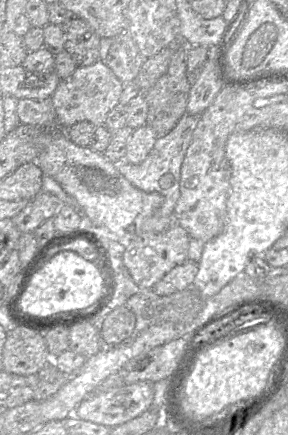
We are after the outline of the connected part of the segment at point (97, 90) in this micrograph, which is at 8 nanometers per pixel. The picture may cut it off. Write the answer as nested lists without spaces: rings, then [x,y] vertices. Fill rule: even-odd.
[[[103,60],[77,67],[69,77],[60,80],[51,97],[57,129],[69,129],[81,121],[88,121],[96,127],[104,125],[109,112],[120,102],[123,89],[124,84]]]

